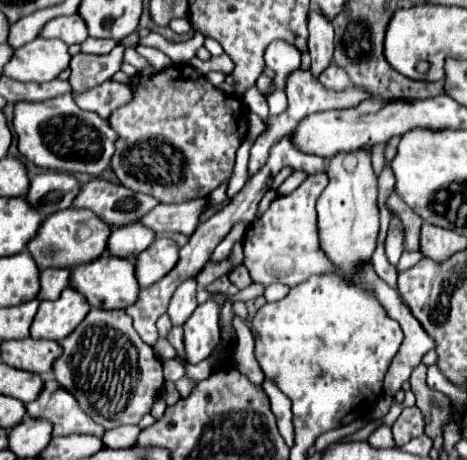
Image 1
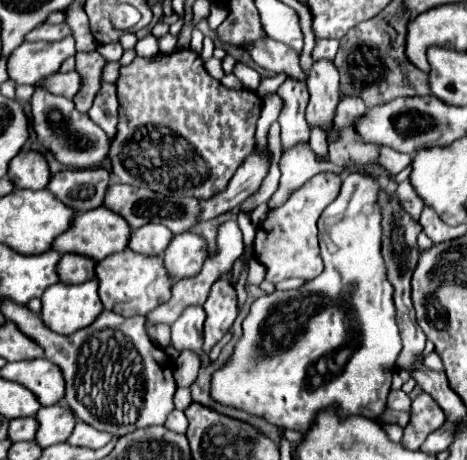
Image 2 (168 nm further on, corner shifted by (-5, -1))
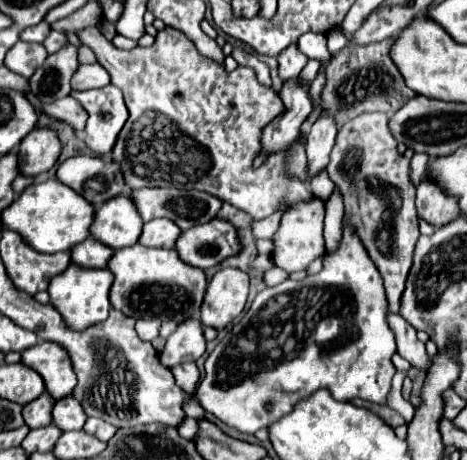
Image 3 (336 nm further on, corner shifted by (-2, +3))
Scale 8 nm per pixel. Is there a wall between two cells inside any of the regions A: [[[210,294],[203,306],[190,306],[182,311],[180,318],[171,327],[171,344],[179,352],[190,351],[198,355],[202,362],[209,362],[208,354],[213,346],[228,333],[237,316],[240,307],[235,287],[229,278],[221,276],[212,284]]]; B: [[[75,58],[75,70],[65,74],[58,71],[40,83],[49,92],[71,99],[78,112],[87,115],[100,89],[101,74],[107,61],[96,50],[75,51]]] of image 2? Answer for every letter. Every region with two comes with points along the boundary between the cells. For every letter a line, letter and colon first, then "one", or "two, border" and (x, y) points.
A: two, border (202, 306), (204, 313), (202, 347), (208, 353)
B: two, border (75, 70), (82, 77), (82, 82), (71, 99)

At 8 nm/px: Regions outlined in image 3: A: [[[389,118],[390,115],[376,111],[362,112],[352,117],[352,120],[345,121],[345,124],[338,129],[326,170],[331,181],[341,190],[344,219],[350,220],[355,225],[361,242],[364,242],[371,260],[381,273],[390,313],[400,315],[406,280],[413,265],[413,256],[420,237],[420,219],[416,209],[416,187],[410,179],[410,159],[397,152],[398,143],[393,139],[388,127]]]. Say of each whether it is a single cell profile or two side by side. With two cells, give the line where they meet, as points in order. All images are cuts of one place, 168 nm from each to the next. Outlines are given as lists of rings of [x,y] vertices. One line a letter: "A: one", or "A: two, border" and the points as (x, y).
A: one

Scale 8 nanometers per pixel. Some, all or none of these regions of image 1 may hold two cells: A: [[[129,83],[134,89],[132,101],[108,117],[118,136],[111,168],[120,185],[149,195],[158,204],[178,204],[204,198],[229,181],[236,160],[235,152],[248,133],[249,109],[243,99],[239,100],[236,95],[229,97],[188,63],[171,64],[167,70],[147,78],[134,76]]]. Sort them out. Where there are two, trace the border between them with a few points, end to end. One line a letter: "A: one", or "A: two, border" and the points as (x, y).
A: one

